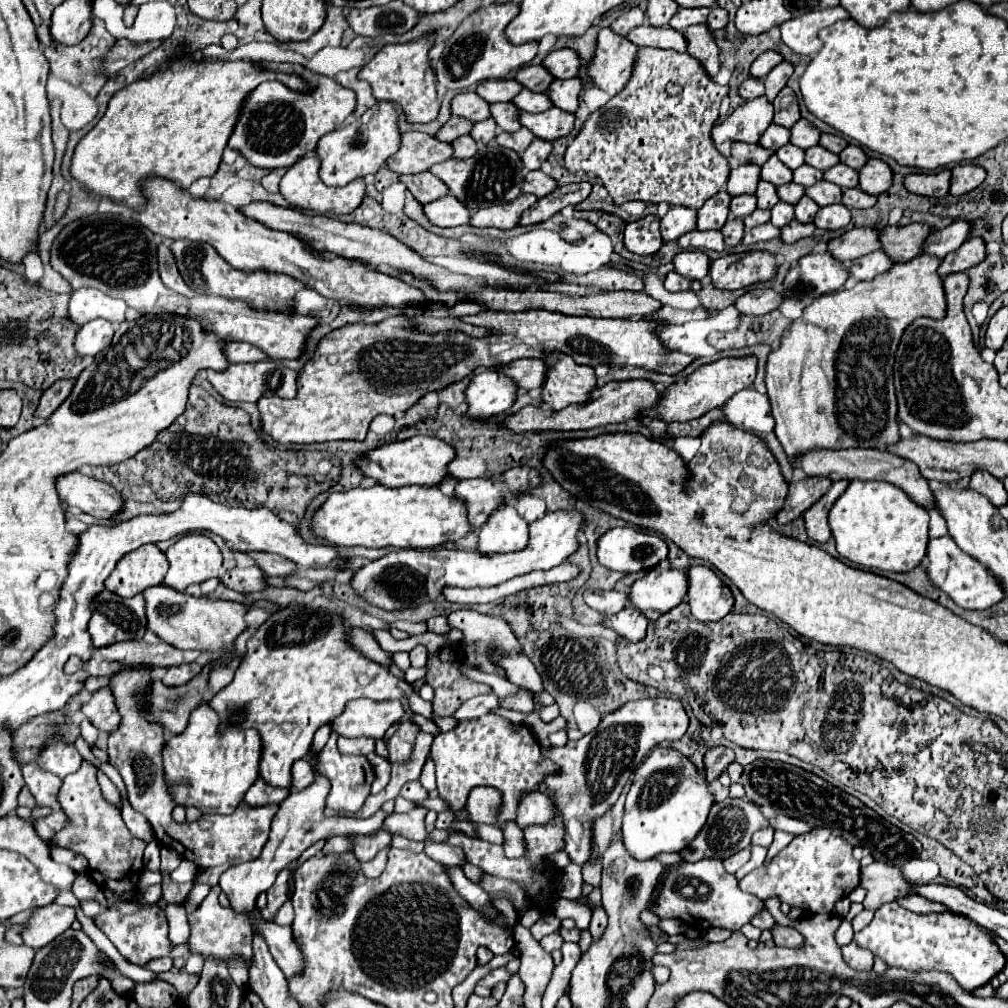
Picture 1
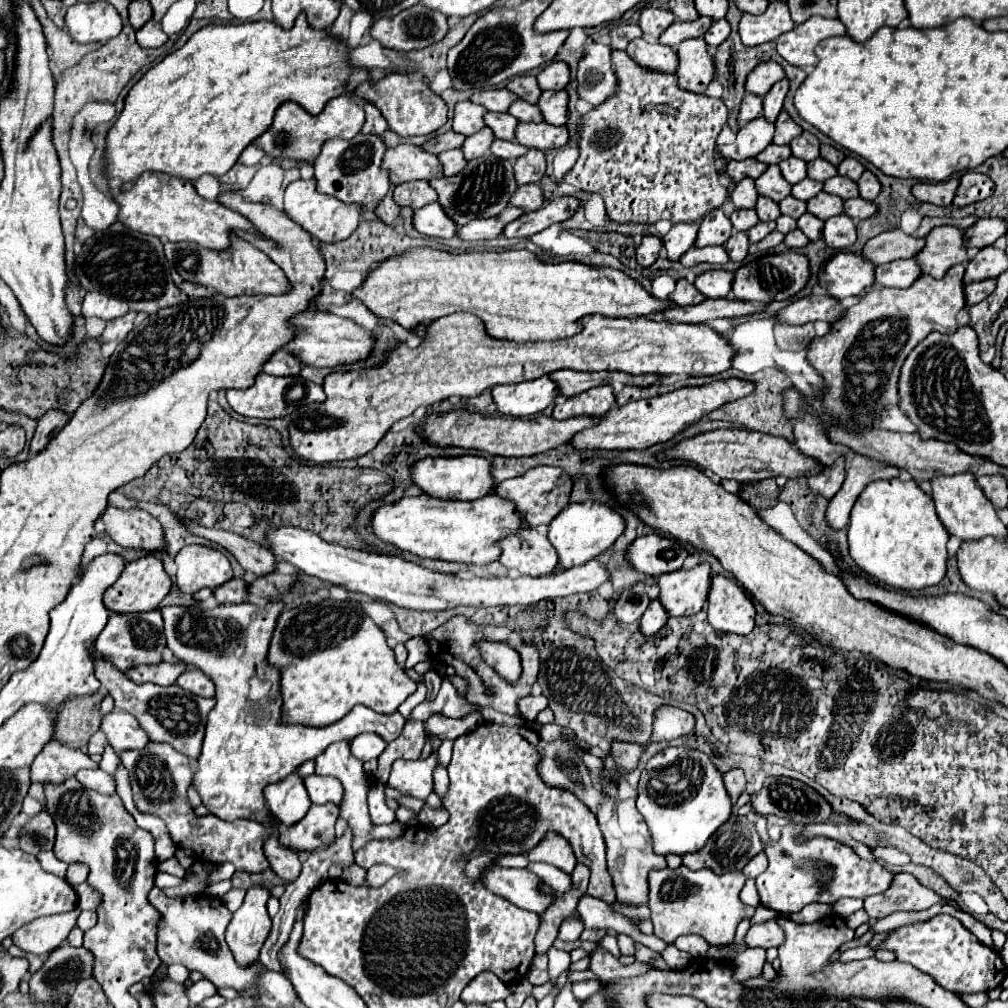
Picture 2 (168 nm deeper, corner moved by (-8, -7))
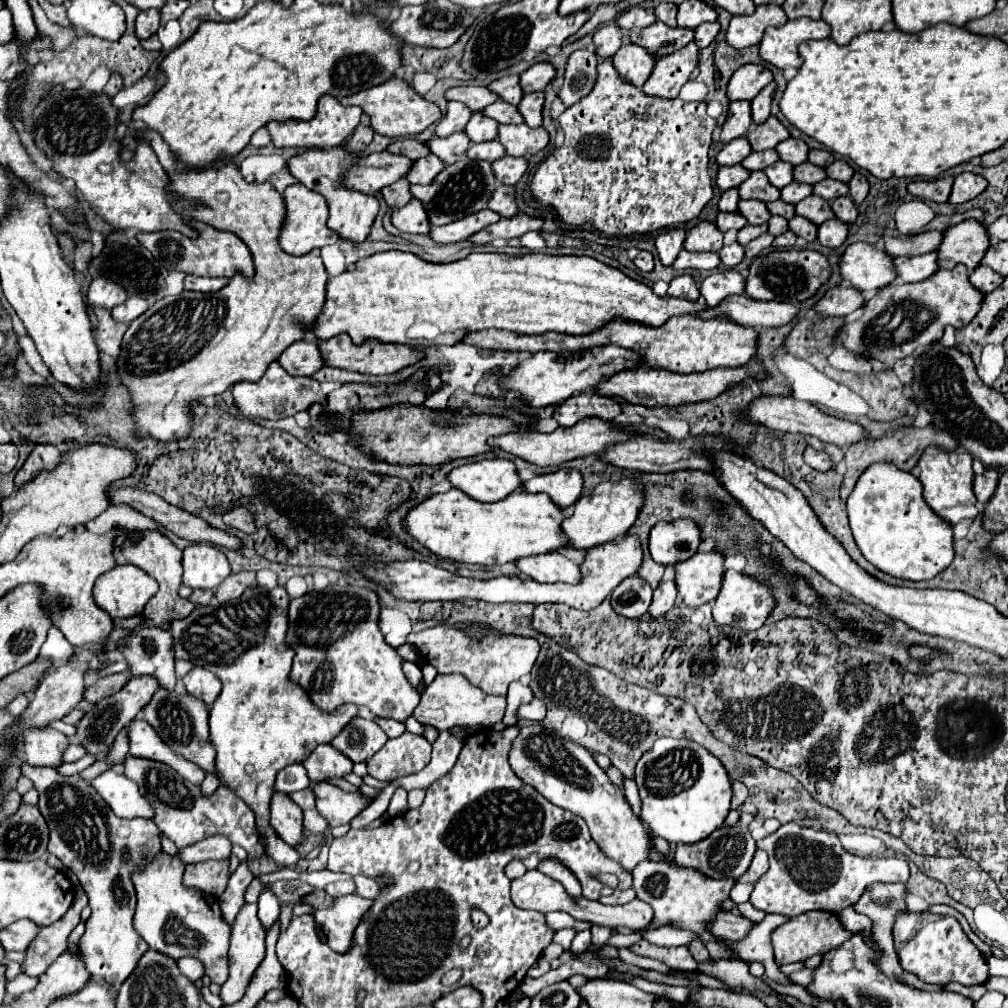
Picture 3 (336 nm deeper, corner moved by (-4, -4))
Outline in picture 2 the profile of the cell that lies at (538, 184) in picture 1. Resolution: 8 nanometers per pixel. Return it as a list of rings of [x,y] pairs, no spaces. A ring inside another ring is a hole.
[[[524,184],[516,190],[516,194],[510,200],[512,206],[518,206],[526,212],[538,210],[544,204],[544,192],[540,188],[540,184]]]

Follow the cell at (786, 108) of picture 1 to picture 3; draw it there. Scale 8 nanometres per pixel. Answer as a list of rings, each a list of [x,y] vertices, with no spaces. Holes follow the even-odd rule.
[[[768,117],[766,123],[756,125],[754,131],[746,133],[748,143],[752,145],[752,151],[764,151],[764,149],[774,149],[780,141],[788,139],[788,131],[786,127],[776,119],[776,117]]]

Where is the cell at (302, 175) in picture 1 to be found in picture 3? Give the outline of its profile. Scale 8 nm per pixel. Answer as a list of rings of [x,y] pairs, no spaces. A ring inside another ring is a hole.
[[[302,183],[290,185],[284,191],[284,205],[286,205],[286,215],[284,215],[284,223],[278,235],[278,243],[282,247],[284,253],[288,255],[306,255],[312,249],[320,249],[324,245],[332,245],[338,241],[338,235],[334,231],[328,229],[326,221],[328,221],[328,203],[326,199],[316,193],[306,189]]]

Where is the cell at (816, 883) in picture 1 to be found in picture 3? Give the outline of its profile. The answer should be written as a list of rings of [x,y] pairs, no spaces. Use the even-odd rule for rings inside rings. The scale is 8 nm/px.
[[[796,823],[782,825],[776,833],[758,841],[770,857],[770,869],[754,885],[750,903],[776,915],[796,917],[814,909],[840,913],[844,907],[854,905],[870,883],[904,883],[908,879],[906,859],[864,859],[844,851],[838,835],[828,831],[804,829]]]

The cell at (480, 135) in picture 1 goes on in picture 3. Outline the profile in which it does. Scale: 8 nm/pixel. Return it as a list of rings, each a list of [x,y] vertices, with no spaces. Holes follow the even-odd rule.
[[[454,133],[450,137],[432,137],[426,141],[430,153],[434,153],[436,157],[440,157],[440,161],[444,161],[446,165],[452,165],[454,161],[458,161],[462,155],[466,155],[470,141],[464,133]]]

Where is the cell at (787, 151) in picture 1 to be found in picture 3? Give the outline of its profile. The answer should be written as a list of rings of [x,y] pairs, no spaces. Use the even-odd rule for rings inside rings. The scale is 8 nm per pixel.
[[[776,161],[774,165],[766,167],[764,173],[768,175],[770,185],[774,185],[776,189],[782,189],[782,187],[786,187],[788,183],[794,181],[794,177],[792,177],[792,165],[788,165],[788,163],[784,163],[784,161]]]

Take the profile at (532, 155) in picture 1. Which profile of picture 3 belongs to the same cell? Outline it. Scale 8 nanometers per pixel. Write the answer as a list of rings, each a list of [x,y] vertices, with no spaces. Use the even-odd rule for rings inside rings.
[[[502,157],[492,163],[496,179],[504,185],[516,185],[518,179],[524,175],[528,161],[522,157]]]

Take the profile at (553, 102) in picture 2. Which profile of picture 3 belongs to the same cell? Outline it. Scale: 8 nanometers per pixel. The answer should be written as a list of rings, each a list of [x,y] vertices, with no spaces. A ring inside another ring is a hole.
[[[528,93],[522,97],[518,109],[520,115],[524,117],[524,123],[528,127],[540,127],[542,125],[542,103],[544,103],[544,93]]]

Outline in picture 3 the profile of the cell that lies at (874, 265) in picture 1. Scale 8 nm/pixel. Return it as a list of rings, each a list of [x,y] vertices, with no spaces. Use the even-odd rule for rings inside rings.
[[[926,253],[926,255],[916,255],[916,257],[896,257],[894,265],[896,265],[900,281],[904,283],[924,281],[938,271],[936,253]]]

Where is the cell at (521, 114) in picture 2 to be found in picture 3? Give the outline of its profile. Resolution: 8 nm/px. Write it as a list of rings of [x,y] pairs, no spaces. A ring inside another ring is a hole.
[[[494,101],[492,105],[484,107],[480,113],[486,115],[486,117],[492,117],[492,119],[498,121],[498,123],[512,123],[512,125],[518,125],[518,123],[524,121],[522,115],[518,113],[518,109],[516,109],[514,105],[508,105],[506,101]]]

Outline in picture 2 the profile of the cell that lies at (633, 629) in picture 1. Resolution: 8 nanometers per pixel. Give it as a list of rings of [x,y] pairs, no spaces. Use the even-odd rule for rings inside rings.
[[[652,600],[644,616],[640,618],[640,632],[644,632],[644,636],[654,636],[666,624],[666,620],[668,614],[664,612],[662,604],[658,600]]]

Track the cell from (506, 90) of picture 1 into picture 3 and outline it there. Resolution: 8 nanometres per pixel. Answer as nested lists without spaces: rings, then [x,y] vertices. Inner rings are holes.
[[[462,85],[462,87],[452,87],[444,95],[448,101],[460,101],[464,103],[470,111],[482,111],[486,105],[494,103],[498,97],[496,93],[488,91],[488,87],[482,85]]]

